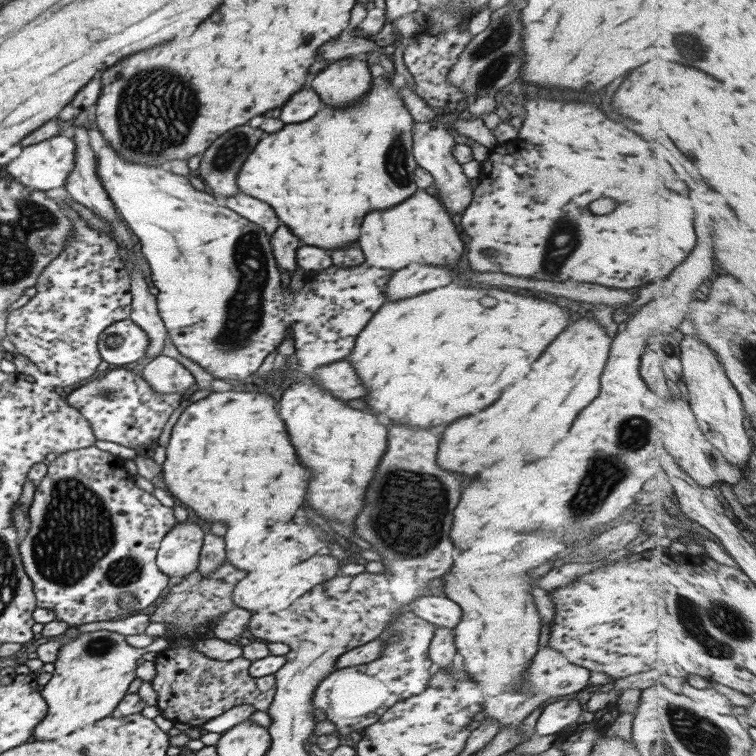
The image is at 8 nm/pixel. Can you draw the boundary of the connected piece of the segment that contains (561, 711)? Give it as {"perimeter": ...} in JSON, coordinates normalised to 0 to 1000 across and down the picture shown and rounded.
{"perimeter":[[[759,921],[729,930],[716,942],[708,967],[717,974],[741,971],[745,964],[765,952],[765,947],[770,944],[771,939],[770,931]]]}

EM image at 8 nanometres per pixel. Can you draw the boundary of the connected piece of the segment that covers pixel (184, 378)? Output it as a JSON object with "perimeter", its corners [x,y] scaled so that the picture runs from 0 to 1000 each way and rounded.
{"perimeter":[[[209,470],[185,492],[210,521],[242,521],[258,507],[257,497],[228,472]]]}

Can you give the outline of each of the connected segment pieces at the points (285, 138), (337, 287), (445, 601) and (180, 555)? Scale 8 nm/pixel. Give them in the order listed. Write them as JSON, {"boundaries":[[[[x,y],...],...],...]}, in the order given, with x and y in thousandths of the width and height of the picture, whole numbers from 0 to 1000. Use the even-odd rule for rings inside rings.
{"boundaries":[[[[503,94],[496,95],[492,106],[492,119],[484,123],[471,138],[458,139],[458,143],[426,143],[415,156],[410,156],[407,161],[394,161],[394,164],[378,164],[373,172],[352,177],[347,181],[336,200],[331,201],[325,213],[321,214],[317,228],[313,233],[313,245],[317,253],[329,257],[336,262],[347,265],[352,270],[360,272],[365,279],[366,287],[376,295],[397,317],[402,317],[402,323],[413,325],[423,325],[431,331],[444,331],[450,325],[460,325],[463,320],[458,317],[471,317],[476,310],[476,296],[479,288],[489,280],[489,278],[508,278],[524,272],[528,267],[542,262],[550,253],[556,251],[549,242],[549,225],[554,221],[549,213],[546,196],[546,169],[549,160],[545,152],[537,144],[537,138],[529,116],[521,114],[520,106],[508,103]]],[[[126,177],[120,196],[128,234],[160,291],[185,316],[188,336],[200,354],[201,373],[212,385],[206,392],[208,409],[222,444],[241,471],[267,484],[283,500],[323,503],[339,493],[349,474],[366,463],[382,438],[392,460],[388,476],[396,481],[397,492],[414,497],[425,484],[458,476],[474,442],[511,399],[511,376],[519,357],[489,352],[488,347],[467,353],[435,352],[418,362],[415,369],[406,365],[403,384],[389,389],[384,380],[373,380],[358,313],[345,299],[299,275],[283,258],[261,251],[245,233],[213,220],[169,212],[164,214],[143,187]]],[[[587,786],[558,787],[550,790],[541,800],[550,815],[577,828],[599,832],[611,815],[608,802]]],[[[246,688],[233,692],[212,717],[208,749],[222,765],[243,765],[263,749],[271,706],[259,690]]]]}

